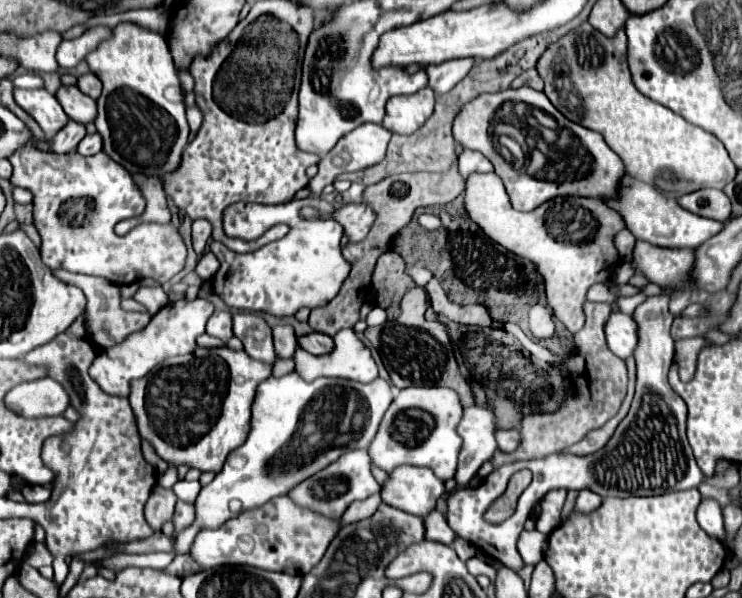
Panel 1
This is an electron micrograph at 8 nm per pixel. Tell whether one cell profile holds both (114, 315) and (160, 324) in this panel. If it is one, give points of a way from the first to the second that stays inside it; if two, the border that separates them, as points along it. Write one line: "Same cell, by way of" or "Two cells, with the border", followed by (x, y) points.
Two cells, with the border (99, 349), (110, 349), (125, 341), (133, 333), (142, 331), (149, 324), (152, 316)

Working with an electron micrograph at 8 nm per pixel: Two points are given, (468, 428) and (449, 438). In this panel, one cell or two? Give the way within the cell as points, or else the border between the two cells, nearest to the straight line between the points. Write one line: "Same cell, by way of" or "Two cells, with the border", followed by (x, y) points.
Two cells, with the border (454, 477), (458, 467), (458, 454), (461, 452), (462, 447), (462, 437), (459, 435), (457, 427), (461, 422), (464, 407)

